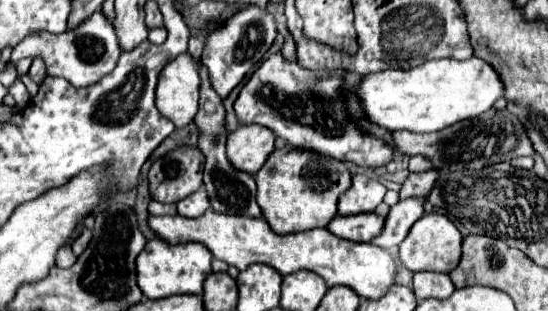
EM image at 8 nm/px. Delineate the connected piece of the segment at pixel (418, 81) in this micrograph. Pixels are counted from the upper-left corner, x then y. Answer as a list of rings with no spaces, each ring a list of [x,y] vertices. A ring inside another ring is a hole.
[[[471,57],[467,61],[437,59],[413,69],[367,73],[355,87],[355,93],[361,97],[365,117],[371,123],[387,131],[405,129],[413,133],[431,133],[479,117],[503,95],[503,85],[491,65],[479,57]]]

